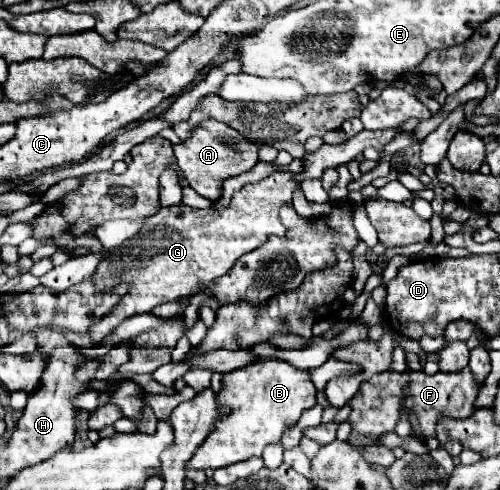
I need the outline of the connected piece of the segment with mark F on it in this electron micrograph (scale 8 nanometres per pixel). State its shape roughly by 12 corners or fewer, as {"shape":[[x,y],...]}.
{"shape":[[471,371],[377,373],[349,401],[349,445],[389,467],[381,437],[411,435],[473,413]]}

